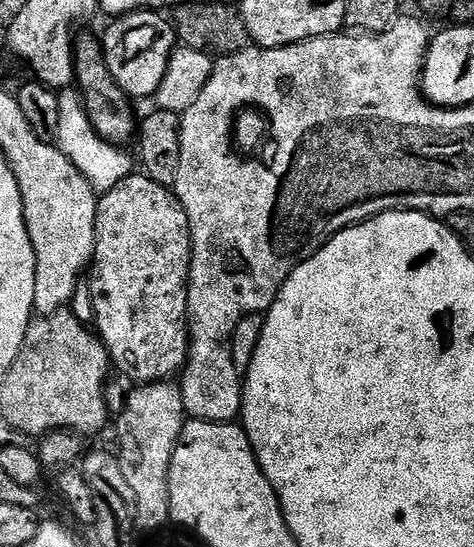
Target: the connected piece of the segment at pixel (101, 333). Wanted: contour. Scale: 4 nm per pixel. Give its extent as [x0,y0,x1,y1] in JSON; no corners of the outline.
[87,174,193,385]

